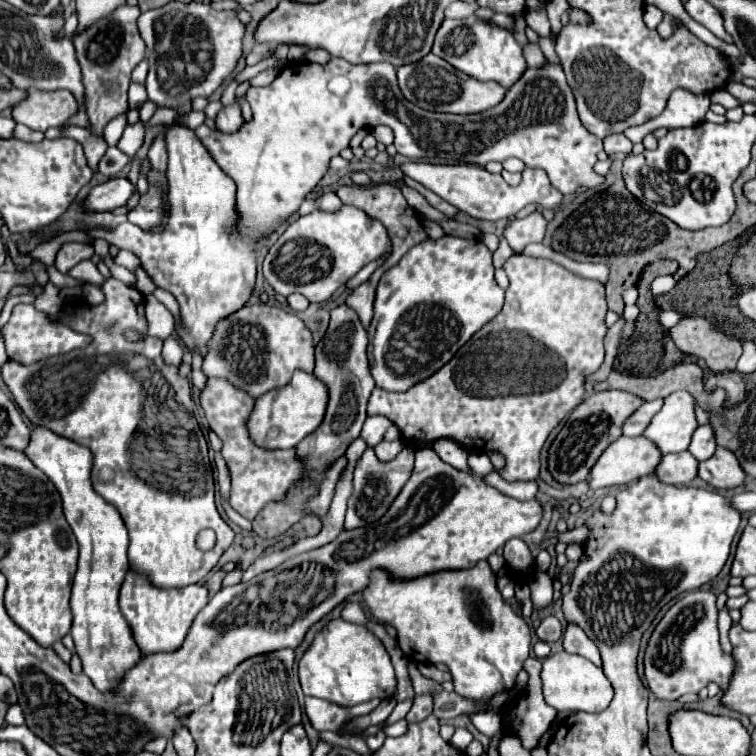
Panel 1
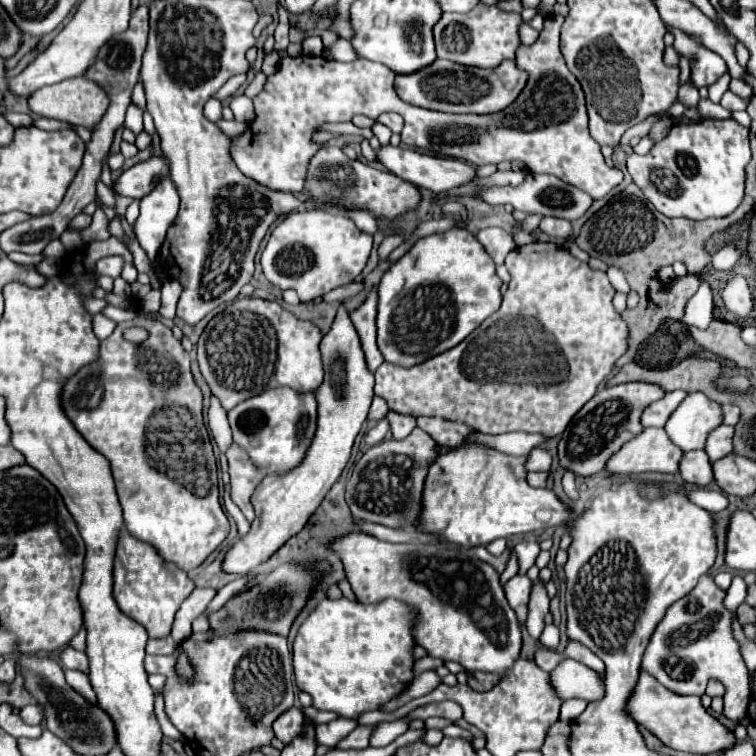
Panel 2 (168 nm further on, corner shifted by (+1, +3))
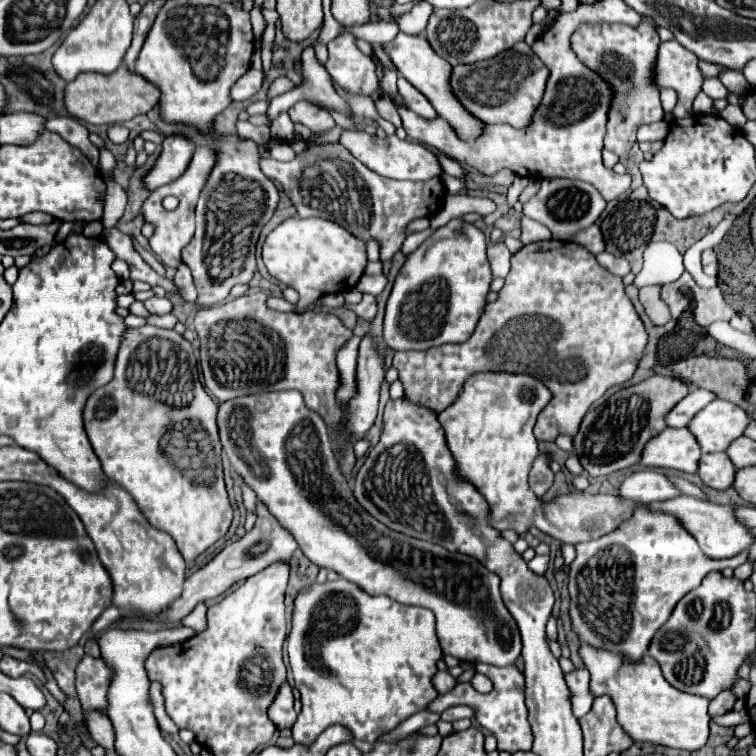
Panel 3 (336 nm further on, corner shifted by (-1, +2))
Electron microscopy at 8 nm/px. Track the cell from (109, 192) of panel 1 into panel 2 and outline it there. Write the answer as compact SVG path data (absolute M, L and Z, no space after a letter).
M150 157L148 161L126 169L112 183L112 191L122 197L142 199L144 195L148 195L154 189L156 181L162 179L164 175L168 175L168 165L166 165L164 157Z

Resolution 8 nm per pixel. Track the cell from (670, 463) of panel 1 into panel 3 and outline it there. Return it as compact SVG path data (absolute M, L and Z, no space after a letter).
M720 452L720 454L702 454L698 474L700 474L700 478L706 486L716 488L716 490L728 490L734 482L736 468L724 452Z

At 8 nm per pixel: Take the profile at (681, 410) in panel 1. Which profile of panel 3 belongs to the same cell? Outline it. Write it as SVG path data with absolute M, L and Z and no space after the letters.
M716 398L688 424L702 452L726 452L730 442L740 438L750 416L736 404Z

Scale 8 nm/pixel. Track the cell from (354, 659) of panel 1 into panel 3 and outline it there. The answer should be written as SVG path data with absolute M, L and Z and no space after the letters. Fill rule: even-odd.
M344 578L324 584L310 584L298 592L292 612L292 630L286 638L286 650L294 672L294 684L302 696L302 710L292 726L292 738L296 744L312 744L318 734L334 724L348 728L354 738L372 744L412 714L426 710L438 696L432 678L438 672L436 664L442 658L442 648L434 634L434 614L420 606L398 604L388 596L370 596ZM312 622L334 622L334 638L324 638Z

